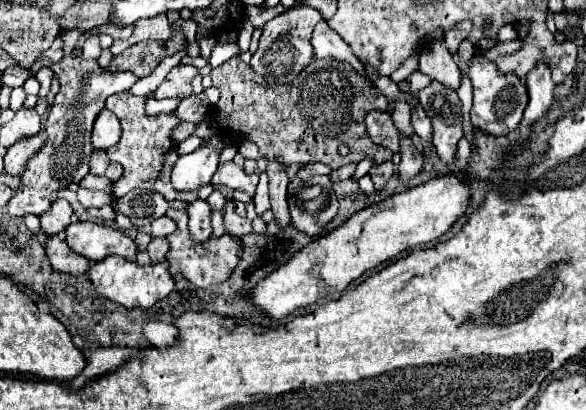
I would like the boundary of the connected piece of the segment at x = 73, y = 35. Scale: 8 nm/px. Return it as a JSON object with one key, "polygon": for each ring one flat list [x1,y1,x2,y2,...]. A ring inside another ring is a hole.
{"polygon":[[61,29,61,39,63,41,63,51,64,53,71,53,73,48,76,46,77,41,84,33,84,31,81,31,79,29]]}

